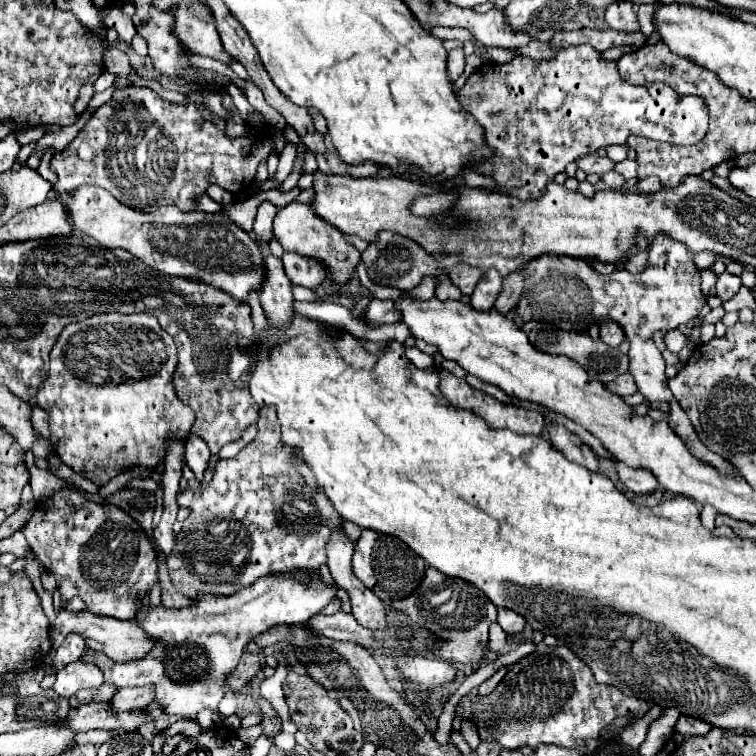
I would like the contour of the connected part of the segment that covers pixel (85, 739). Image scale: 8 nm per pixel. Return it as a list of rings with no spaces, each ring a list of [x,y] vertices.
[[[92,730],[92,732],[78,734],[78,736],[76,736],[76,742],[78,742],[78,744],[94,744],[94,746],[100,746],[100,744],[104,744],[108,738],[112,738],[112,734],[106,732],[106,730]]]

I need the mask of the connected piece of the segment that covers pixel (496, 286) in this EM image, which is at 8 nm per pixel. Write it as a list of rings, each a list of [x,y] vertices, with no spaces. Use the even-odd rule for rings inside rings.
[[[488,272],[488,280],[480,280],[476,290],[472,292],[472,306],[478,310],[492,310],[496,298],[502,292],[502,278],[498,272]]]

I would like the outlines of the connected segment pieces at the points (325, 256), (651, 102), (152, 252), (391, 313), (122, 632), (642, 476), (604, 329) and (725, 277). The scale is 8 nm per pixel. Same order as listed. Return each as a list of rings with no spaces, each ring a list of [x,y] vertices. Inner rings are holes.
[[[290,202],[288,206],[284,206],[274,218],[274,236],[286,252],[296,252],[300,256],[320,260],[334,286],[348,284],[356,272],[356,266],[360,264],[360,252],[344,240],[342,232],[336,232],[336,228],[328,228],[328,224],[320,224],[320,220],[312,216],[312,208],[308,208],[308,204]]]
[[[588,44],[566,48],[550,62],[534,62],[526,56],[514,56],[506,64],[484,64],[466,80],[460,98],[464,100],[466,110],[486,130],[488,146],[498,152],[492,162],[484,162],[474,170],[492,176],[498,182],[500,192],[520,200],[540,198],[548,182],[564,172],[570,162],[612,144],[626,144],[630,134],[670,144],[696,144],[708,132],[708,108],[704,100],[696,96],[680,96],[662,82],[650,86],[628,84],[620,78],[616,62],[604,60],[602,54]]]
[[[98,186],[78,188],[66,208],[74,228],[92,236],[98,246],[124,248],[162,274],[192,278],[214,286],[238,302],[248,302],[250,292],[260,292],[266,278],[266,268],[262,264],[264,256],[256,240],[232,220],[218,220],[218,214],[204,214],[198,210],[180,212],[176,206],[138,212],[120,204],[110,192]]]
[[[374,300],[368,304],[366,312],[366,324],[368,326],[382,326],[382,324],[392,324],[400,320],[400,312],[394,308],[392,300]]]
[[[60,610],[60,614],[56,616],[52,630],[50,630],[50,640],[52,640],[52,648],[58,648],[62,644],[62,640],[70,634],[76,632],[80,634],[88,648],[96,650],[96,652],[104,652],[110,660],[114,662],[132,662],[132,660],[140,660],[144,658],[156,644],[156,640],[152,636],[148,636],[138,624],[130,622],[120,622],[120,620],[112,620],[108,616],[96,616],[90,612],[80,612],[80,614],[72,614],[66,610]]]
[[[616,462],[616,472],[620,482],[634,494],[652,494],[658,488],[658,480],[652,476],[652,472],[644,468],[628,468],[622,462]]]
[[[608,320],[608,322],[602,322],[602,324],[600,324],[600,338],[602,338],[606,344],[620,346],[620,342],[624,340],[624,332],[622,332],[620,324],[616,324],[614,320]]]
[[[724,272],[724,274],[718,276],[718,282],[716,282],[716,296],[726,302],[726,300],[730,300],[730,298],[738,292],[740,286],[742,286],[742,282],[740,282],[738,276],[732,276],[732,274]]]

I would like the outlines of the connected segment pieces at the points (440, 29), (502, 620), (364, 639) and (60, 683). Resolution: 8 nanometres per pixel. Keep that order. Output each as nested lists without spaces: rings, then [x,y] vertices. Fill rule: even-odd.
[[[432,26],[432,28],[428,28],[428,32],[430,32],[432,36],[438,36],[440,40],[460,40],[460,42],[474,40],[468,32],[464,32],[464,28],[444,28],[444,26]]]
[[[498,610],[498,624],[502,626],[502,630],[508,636],[514,636],[514,634],[520,634],[524,630],[526,620],[512,610]]]
[[[336,612],[336,614],[316,614],[312,616],[308,622],[300,624],[304,630],[308,630],[314,636],[324,636],[324,638],[332,638],[332,640],[350,640],[356,642],[364,648],[376,650],[376,640],[372,636],[372,632],[364,626],[360,626],[356,622],[354,616],[346,614],[346,612]]]
[[[72,662],[66,664],[58,674],[56,674],[56,682],[54,682],[54,692],[70,698],[74,696],[78,690],[82,688],[98,688],[102,684],[102,670],[96,664],[88,664],[88,662]]]

